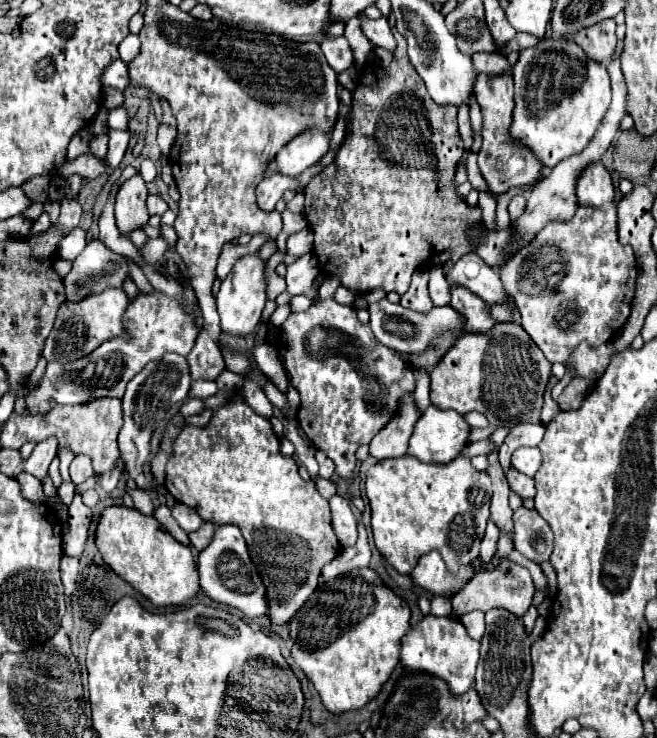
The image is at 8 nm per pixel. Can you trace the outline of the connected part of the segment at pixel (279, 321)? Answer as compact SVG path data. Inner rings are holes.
M287 303L287 305L281 305L281 307L277 307L277 311L271 315L269 323L273 323L273 325L281 327L281 325L283 325L283 321L285 321L289 315L291 315L291 307L289 307L289 303Z

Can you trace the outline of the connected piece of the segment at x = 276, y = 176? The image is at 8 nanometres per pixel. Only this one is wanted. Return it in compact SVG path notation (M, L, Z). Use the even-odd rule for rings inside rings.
M273 173L271 177L265 177L257 185L257 203L263 211L273 211L275 203L281 199L283 191L293 189L297 191L297 179L281 173Z

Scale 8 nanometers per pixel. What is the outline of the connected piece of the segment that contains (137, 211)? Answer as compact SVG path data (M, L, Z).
M135 175L121 185L115 203L115 217L121 235L127 235L131 229L137 229L149 221L145 201L147 201L147 185L141 175Z

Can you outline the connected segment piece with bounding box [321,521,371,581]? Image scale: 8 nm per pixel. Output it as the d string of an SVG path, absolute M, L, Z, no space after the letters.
M359 521L357 523L359 527L359 539L353 547L349 549L341 549L339 555L327 563L321 571L321 577L325 581L331 581L343 573L349 573L353 569L363 569L363 567L369 567L369 559L371 559L371 549L369 549L369 543L367 543L367 531L365 531L365 525Z

